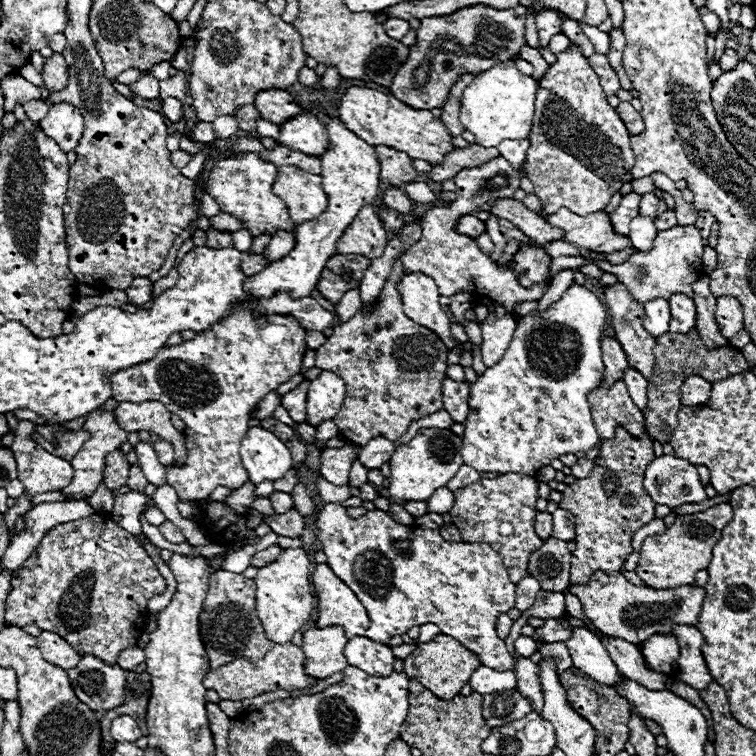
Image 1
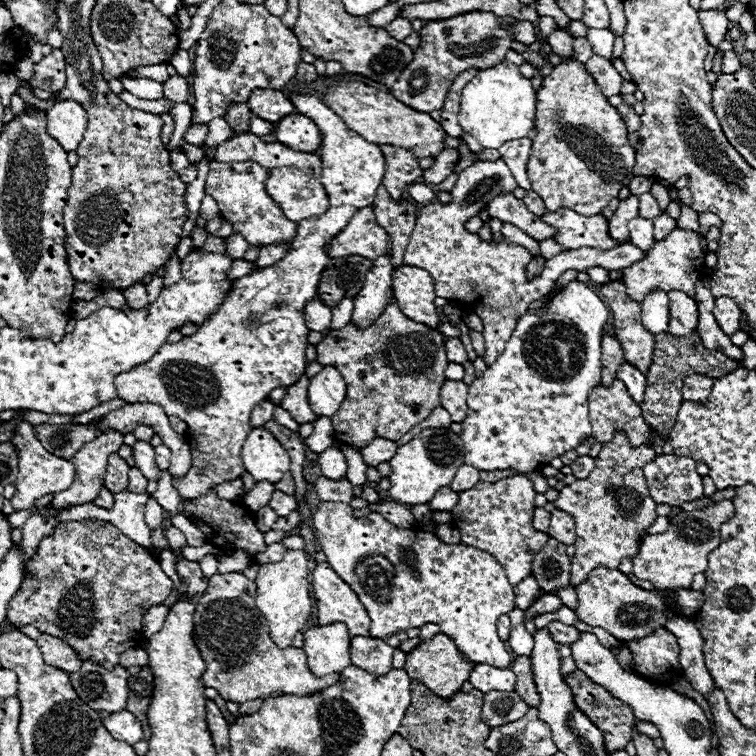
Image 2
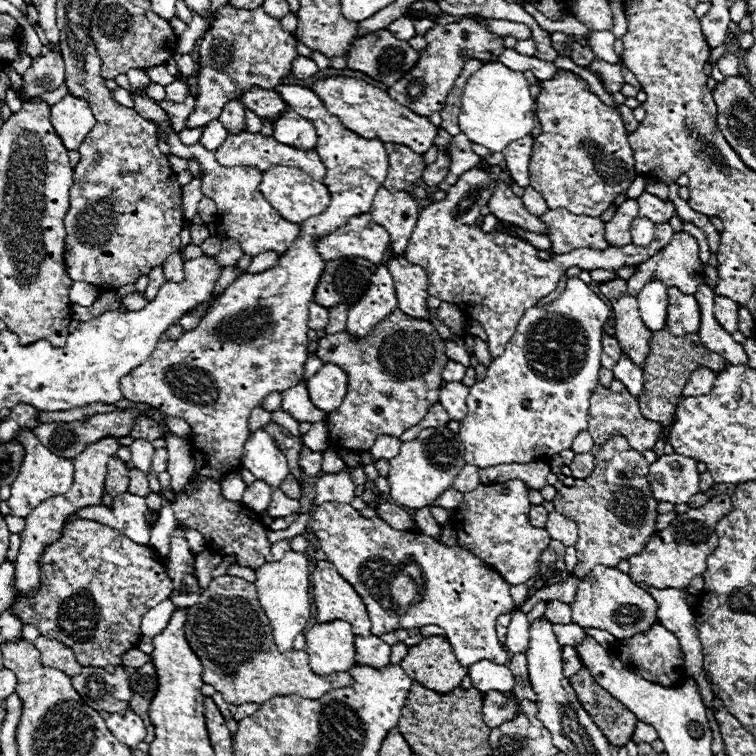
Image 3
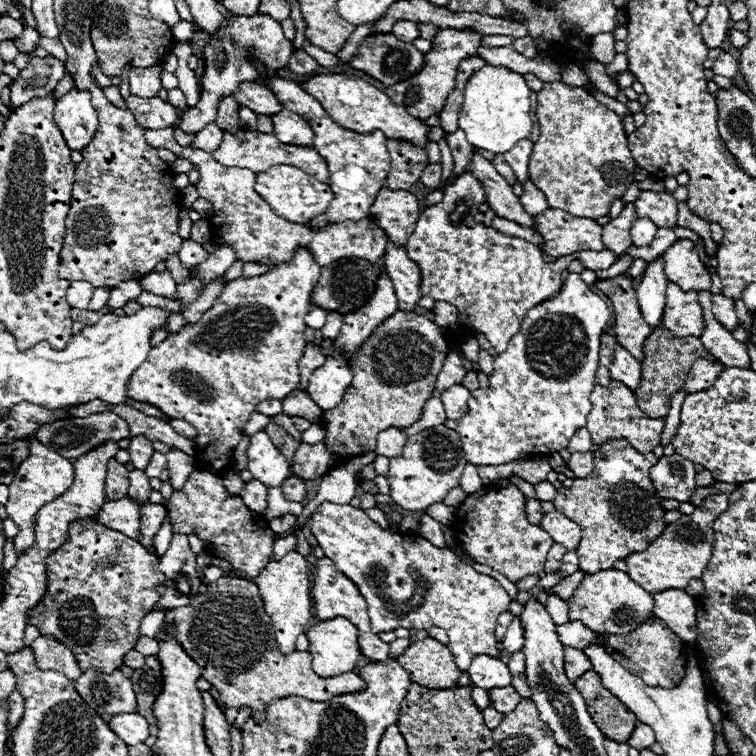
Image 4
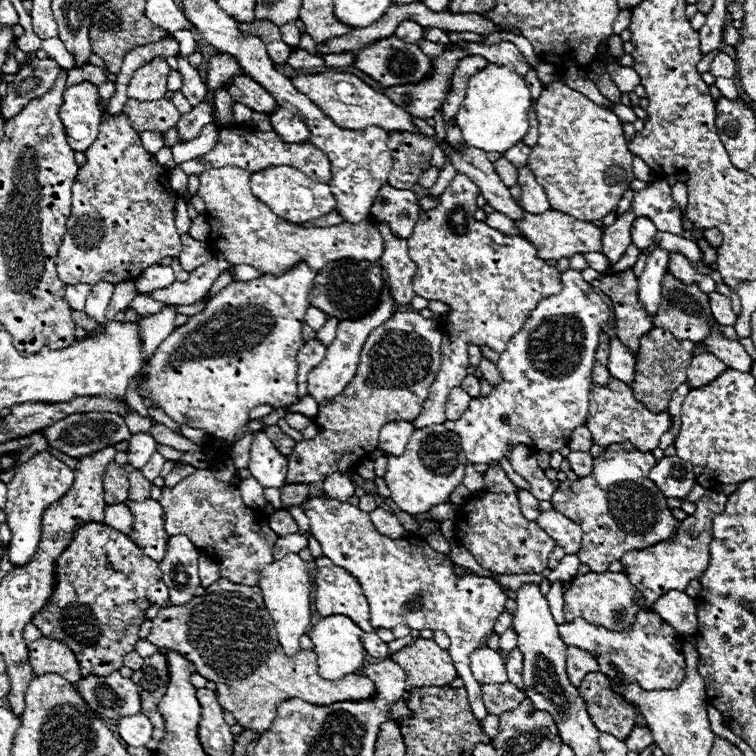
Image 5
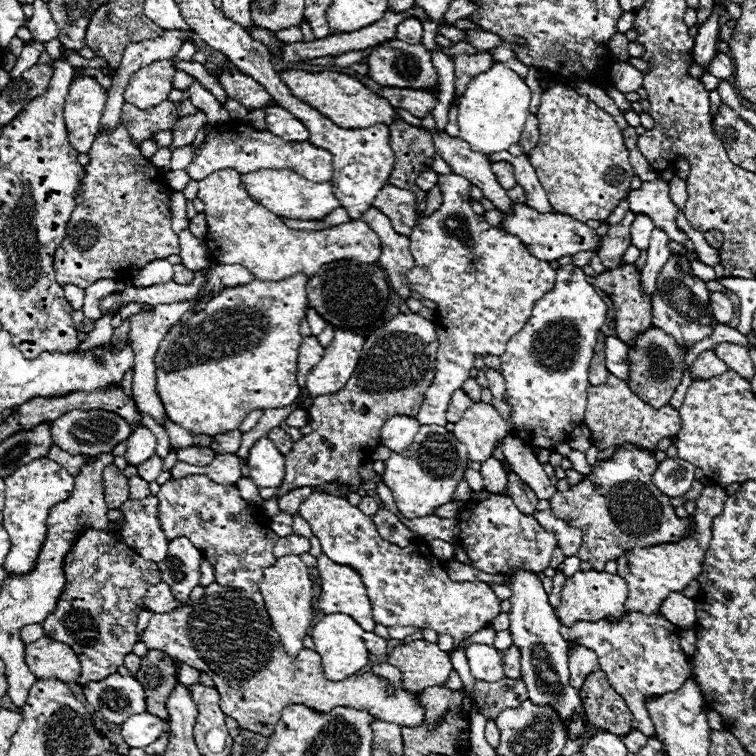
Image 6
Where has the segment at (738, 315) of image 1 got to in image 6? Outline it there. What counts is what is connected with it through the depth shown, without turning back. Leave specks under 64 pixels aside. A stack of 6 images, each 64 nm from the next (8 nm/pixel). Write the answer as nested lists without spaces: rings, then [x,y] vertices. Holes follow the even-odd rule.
[[[710,292],[710,306],[712,306],[712,314],[716,316],[716,320],[720,324],[728,324],[734,316],[734,306],[730,302],[730,298],[722,292]]]

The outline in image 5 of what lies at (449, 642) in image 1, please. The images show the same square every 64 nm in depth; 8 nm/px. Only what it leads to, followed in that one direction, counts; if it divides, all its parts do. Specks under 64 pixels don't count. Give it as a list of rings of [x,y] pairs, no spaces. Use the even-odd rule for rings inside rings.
[[[416,638],[410,646],[392,654],[390,660],[406,672],[406,692],[422,686],[448,686],[458,676],[448,650],[442,650],[434,640]]]

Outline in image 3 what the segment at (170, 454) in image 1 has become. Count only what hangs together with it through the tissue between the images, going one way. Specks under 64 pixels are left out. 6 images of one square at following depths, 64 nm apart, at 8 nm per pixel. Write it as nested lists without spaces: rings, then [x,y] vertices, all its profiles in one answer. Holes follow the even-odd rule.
[[[156,450],[154,452],[154,458],[152,458],[152,474],[150,476],[158,476],[160,472],[166,470],[166,456],[168,456],[166,450]]]

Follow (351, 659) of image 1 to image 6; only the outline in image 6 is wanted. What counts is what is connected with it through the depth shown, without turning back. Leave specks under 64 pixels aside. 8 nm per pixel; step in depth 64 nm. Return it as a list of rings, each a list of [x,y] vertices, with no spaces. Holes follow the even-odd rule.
[[[366,632],[366,634],[364,634],[364,642],[366,642],[368,652],[374,654],[374,656],[380,656],[380,654],[386,654],[386,652],[388,652],[386,640],[380,638],[380,636],[376,636],[374,632]]]

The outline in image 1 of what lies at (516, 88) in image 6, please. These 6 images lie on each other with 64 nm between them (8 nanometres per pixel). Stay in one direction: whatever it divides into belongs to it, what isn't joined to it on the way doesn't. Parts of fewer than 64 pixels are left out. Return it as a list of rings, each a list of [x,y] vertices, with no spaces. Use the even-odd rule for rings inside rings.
[[[514,64],[494,66],[484,74],[476,74],[474,80],[464,88],[460,122],[464,130],[472,132],[480,146],[496,148],[502,140],[520,140],[530,136],[532,118],[534,118],[534,100],[536,100],[538,82],[532,76],[518,72]]]

